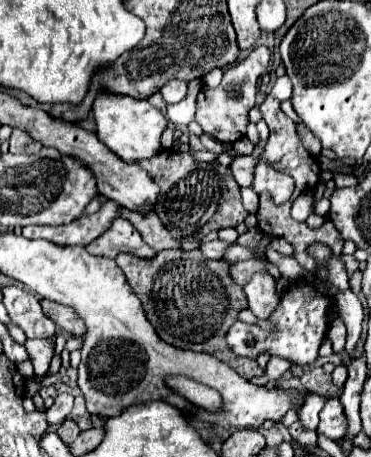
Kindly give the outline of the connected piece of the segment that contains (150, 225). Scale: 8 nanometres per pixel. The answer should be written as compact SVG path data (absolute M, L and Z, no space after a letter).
M122 208L122 218L130 220L134 224L134 228L142 234L144 242L152 250L158 252L158 250L164 250L164 248L174 248L174 238L162 226L162 222L158 220L154 210L150 210L150 214L134 214L134 210Z

